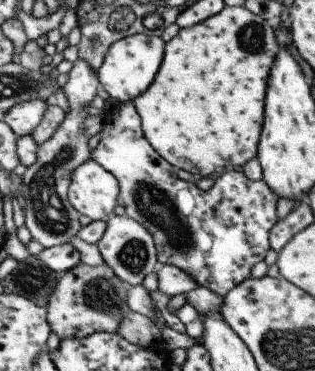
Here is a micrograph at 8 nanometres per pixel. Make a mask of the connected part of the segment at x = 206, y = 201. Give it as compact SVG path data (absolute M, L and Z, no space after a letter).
M131 102L115 103L116 111L103 116L101 139L91 151L90 159L97 161L120 183L116 208L112 213L126 216L139 223L152 236L158 265L170 264L185 271L198 286L224 297L233 287L250 277L254 263L263 261L269 248L269 231L277 222L275 205L278 199L262 180L247 180L242 172L223 170L207 190L198 189L192 182L180 180L172 167L146 141L141 130L140 116Z

